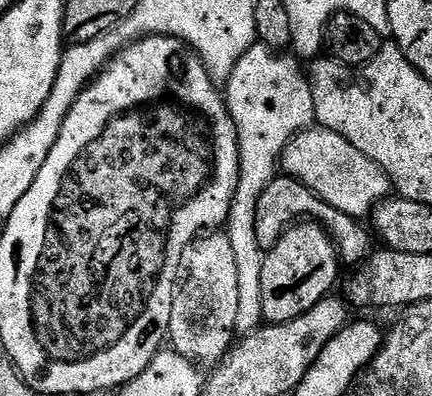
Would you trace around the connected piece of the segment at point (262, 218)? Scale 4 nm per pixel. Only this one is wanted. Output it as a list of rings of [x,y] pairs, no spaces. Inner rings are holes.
[[[278,175],[262,191],[262,199],[258,199],[258,215],[254,223],[254,231],[258,233],[258,247],[270,250],[274,243],[285,233],[291,225],[303,222],[305,219],[311,219],[313,222],[323,225],[328,236],[336,245],[336,252],[340,254],[340,260],[345,266],[352,265],[356,267],[369,256],[368,233],[369,230],[363,229],[361,222],[355,217],[346,215],[334,207],[330,207],[310,187],[298,183],[294,178],[287,175]]]

